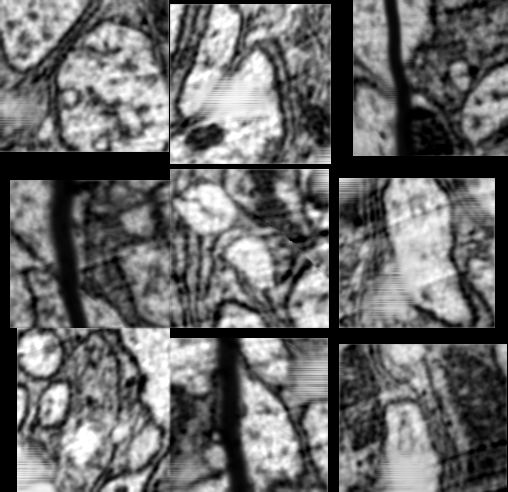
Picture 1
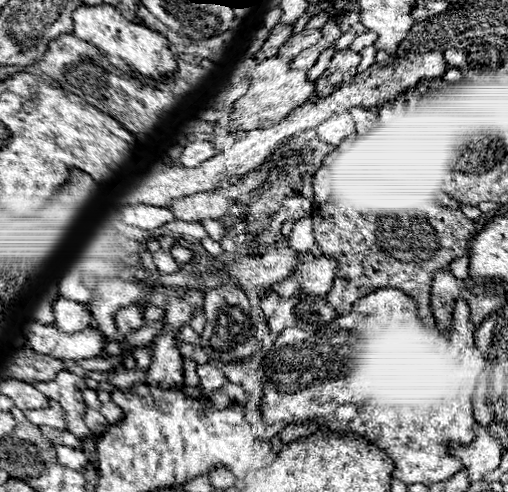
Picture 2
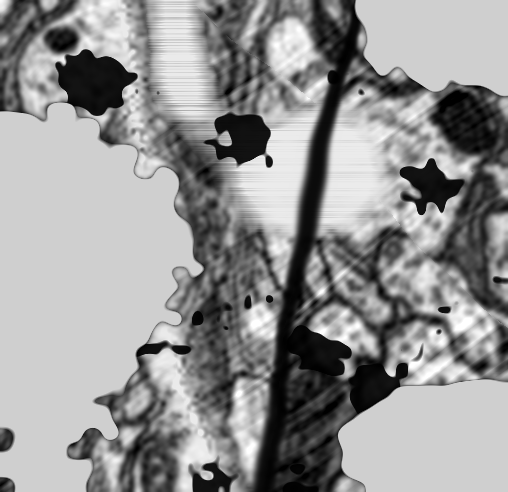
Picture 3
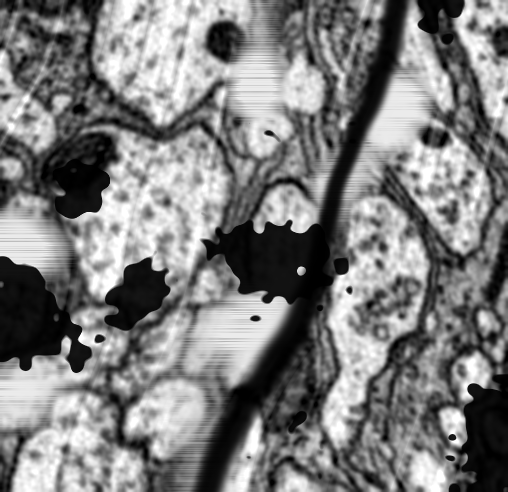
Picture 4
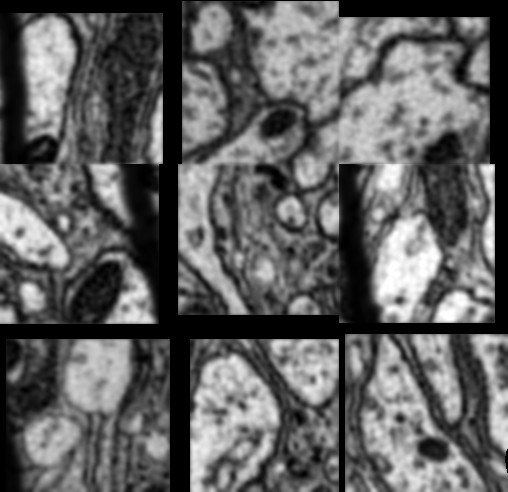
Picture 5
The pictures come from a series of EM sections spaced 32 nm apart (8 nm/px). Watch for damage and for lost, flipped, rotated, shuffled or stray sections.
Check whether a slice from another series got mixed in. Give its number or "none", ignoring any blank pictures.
2

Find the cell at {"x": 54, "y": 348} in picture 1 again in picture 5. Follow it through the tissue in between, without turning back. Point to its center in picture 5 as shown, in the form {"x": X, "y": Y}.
{"x": 312, "y": 167}

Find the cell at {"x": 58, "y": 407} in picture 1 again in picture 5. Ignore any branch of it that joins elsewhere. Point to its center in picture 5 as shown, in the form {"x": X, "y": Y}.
{"x": 292, "y": 213}

